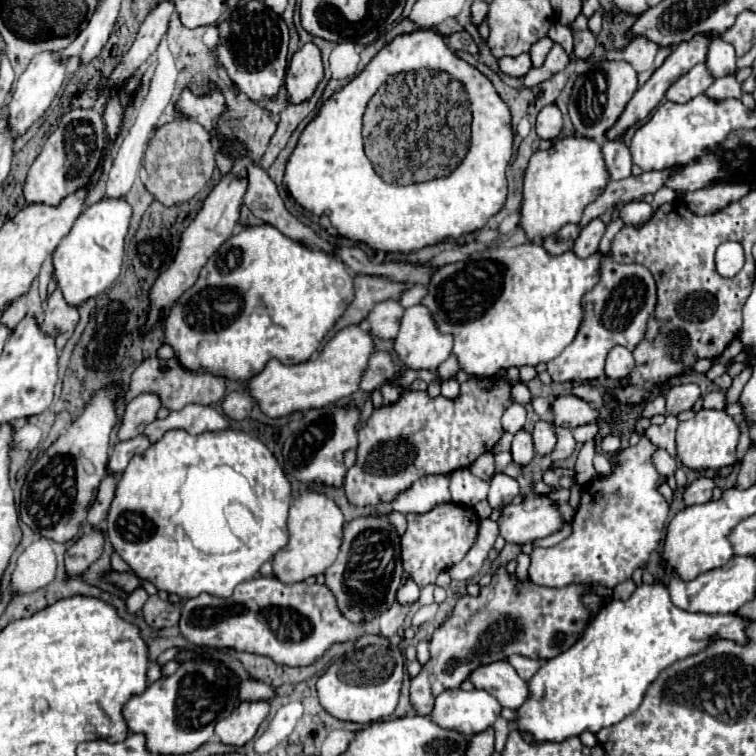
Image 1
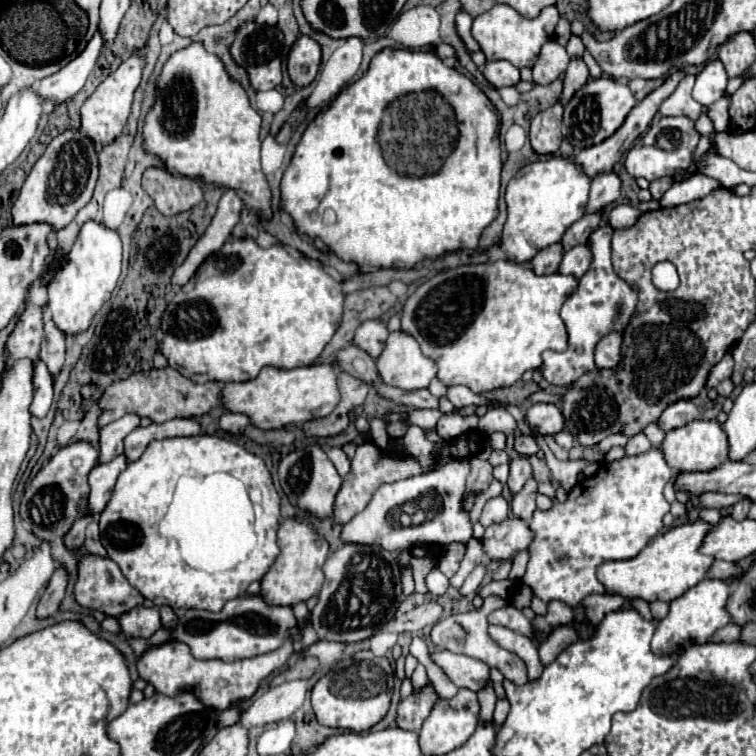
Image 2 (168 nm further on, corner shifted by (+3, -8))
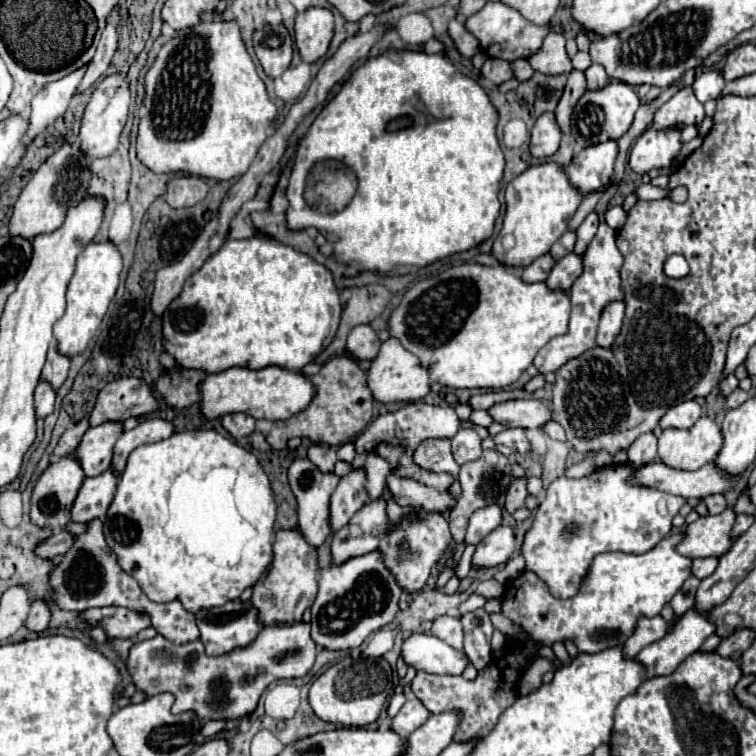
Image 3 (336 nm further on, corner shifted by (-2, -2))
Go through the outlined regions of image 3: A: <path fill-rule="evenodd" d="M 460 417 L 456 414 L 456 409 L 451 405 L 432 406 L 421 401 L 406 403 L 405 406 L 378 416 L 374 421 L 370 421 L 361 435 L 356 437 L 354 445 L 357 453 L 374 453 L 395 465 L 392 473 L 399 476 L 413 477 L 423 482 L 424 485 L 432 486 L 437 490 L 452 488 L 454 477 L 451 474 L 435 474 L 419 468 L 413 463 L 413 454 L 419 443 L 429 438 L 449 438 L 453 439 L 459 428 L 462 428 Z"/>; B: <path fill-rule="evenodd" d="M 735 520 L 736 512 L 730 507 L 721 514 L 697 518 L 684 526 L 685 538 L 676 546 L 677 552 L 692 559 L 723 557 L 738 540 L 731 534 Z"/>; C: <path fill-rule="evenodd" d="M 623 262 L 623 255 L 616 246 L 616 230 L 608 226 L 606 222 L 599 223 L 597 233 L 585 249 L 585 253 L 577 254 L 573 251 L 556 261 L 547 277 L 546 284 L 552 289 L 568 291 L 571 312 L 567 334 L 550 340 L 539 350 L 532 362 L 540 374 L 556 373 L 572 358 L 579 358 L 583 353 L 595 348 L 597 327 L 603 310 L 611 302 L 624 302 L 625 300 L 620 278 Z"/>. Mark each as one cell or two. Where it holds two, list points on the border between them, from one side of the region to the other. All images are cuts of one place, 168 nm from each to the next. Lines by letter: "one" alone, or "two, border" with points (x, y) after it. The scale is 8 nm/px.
A: one
B: one
C: two, border (582, 254), (582, 272), (572, 282), (568, 291)

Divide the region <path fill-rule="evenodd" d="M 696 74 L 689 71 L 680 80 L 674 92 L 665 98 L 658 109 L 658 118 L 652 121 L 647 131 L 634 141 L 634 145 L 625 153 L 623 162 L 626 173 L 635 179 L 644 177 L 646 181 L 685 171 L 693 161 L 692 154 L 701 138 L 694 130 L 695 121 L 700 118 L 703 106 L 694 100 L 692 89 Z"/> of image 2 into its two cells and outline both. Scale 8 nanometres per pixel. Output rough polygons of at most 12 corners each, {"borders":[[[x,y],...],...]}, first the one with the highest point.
{"borders":[[[686,72],[660,104],[658,116],[697,121],[703,106],[692,96],[696,74]],[[658,116],[625,153],[646,181],[685,171],[701,138],[695,121]]]}

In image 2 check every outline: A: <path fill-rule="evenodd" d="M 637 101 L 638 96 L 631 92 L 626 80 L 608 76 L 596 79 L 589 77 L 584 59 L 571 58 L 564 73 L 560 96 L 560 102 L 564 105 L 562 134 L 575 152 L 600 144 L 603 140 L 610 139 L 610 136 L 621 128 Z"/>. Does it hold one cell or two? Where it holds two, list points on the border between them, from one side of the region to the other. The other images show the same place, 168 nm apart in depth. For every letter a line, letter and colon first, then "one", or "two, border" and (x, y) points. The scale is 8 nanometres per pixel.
A: two, border (589, 77), (578, 91), (565, 105)

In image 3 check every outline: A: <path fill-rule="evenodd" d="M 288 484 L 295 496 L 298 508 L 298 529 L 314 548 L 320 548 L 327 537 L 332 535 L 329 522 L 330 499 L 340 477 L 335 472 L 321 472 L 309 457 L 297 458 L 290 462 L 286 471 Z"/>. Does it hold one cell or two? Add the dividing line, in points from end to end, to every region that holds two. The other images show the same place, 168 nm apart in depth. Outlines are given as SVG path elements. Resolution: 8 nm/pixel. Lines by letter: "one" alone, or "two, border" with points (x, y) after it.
A: one

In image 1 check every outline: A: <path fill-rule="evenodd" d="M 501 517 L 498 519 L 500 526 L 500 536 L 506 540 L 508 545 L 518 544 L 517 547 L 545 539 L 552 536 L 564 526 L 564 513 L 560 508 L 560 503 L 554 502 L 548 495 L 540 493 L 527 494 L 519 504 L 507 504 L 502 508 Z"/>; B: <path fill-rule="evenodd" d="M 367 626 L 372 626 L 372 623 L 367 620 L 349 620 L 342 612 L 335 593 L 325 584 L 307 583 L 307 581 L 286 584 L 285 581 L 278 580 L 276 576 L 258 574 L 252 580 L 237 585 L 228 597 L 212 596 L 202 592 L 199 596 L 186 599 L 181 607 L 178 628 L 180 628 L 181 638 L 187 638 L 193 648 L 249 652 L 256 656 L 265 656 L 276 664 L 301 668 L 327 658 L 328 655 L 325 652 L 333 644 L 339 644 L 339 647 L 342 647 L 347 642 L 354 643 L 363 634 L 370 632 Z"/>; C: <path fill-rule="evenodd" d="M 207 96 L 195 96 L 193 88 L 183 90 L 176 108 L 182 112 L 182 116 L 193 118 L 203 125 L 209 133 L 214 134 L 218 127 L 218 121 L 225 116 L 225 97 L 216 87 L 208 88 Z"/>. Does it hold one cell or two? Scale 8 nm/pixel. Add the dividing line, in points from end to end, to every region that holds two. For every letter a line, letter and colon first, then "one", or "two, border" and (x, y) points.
A: one
B: one
C: one

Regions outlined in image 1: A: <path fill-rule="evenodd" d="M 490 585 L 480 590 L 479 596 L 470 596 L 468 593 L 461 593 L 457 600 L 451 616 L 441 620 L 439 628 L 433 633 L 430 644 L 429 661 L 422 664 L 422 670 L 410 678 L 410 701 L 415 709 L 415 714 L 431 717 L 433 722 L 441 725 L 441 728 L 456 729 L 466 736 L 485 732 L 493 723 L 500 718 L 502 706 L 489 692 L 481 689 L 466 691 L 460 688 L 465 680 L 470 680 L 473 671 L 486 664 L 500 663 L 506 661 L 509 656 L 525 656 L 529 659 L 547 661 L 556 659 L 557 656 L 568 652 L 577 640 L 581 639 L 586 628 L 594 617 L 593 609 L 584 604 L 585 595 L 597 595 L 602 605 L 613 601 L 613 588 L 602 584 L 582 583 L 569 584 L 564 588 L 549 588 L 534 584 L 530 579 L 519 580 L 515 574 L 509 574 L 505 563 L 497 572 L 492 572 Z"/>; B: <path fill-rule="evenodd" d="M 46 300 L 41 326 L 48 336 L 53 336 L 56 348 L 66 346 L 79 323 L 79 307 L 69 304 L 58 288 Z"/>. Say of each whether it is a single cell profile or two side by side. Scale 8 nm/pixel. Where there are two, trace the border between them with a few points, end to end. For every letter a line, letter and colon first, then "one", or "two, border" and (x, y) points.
A: two, border (459, 687), (444, 689), (434, 699), (430, 716)
B: one

